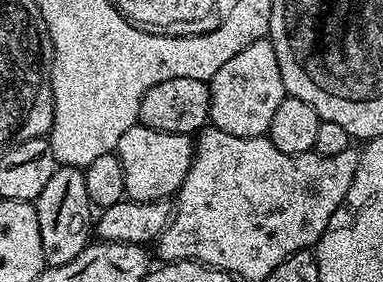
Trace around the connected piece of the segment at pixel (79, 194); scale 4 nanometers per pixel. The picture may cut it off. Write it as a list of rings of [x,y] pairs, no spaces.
[[[59,166],[36,203],[40,220],[40,240],[44,248],[46,266],[68,264],[92,241],[92,207],[88,188],[84,188],[84,173],[77,166]]]

